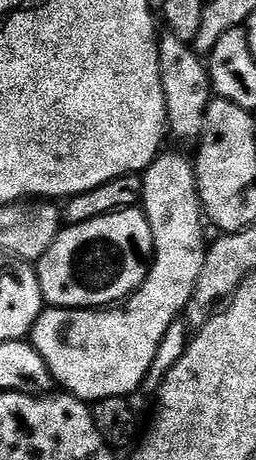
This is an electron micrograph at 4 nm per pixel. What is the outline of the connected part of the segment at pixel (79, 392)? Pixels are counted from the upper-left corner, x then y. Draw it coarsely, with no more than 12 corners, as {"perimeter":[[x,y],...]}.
{"perimeter":[[194,163],[141,173],[154,256],[117,308],[43,309],[28,335],[87,404],[140,391],[208,245]]}

